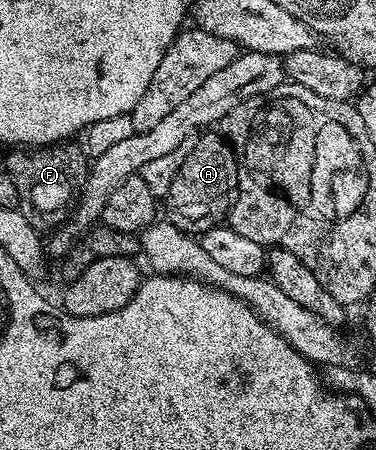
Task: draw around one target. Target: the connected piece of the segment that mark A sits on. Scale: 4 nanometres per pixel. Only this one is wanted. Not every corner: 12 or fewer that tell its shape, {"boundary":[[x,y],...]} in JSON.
{"boundary":[[204,132],[162,200],[167,221],[199,236],[228,217],[240,163]]}

